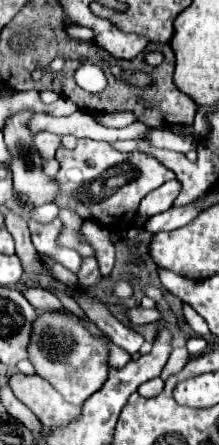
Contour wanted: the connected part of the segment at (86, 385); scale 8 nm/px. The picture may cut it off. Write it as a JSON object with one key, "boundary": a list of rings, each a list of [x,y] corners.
{"boundary":[[[37,310],[37,324],[33,326],[33,336],[29,340],[29,362],[39,376],[63,394],[65,400],[81,406],[107,380],[109,344],[109,338],[91,334],[73,312]]]}

